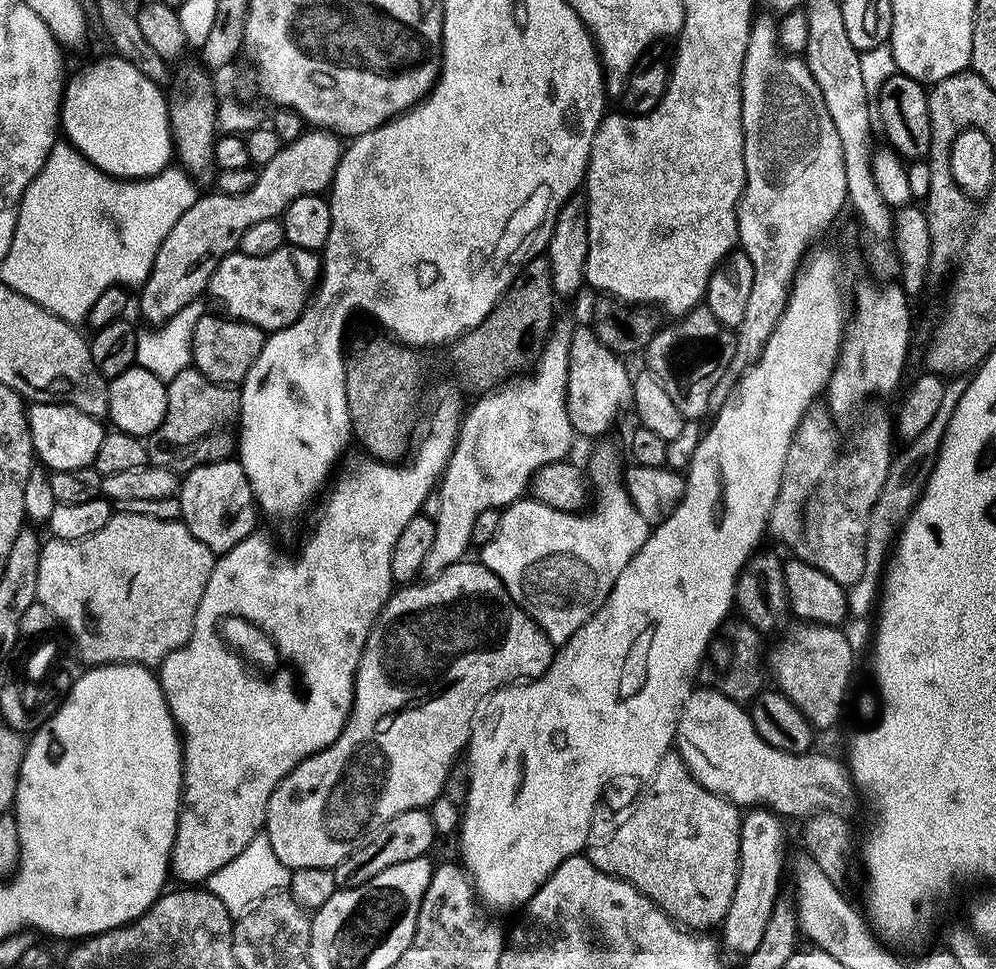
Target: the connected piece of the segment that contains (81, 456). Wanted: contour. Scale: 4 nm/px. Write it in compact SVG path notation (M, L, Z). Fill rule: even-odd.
M32 404L27 414L32 450L45 469L57 472L95 465L98 446L102 446L106 431L97 417L82 414L82 410L71 408L69 404Z

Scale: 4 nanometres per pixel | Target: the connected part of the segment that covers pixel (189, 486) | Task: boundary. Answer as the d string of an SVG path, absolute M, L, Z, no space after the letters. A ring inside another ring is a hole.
M239 459L200 464L183 473L179 481L178 499L180 520L188 527L190 534L194 534L194 538L198 538L198 542L206 545L213 554L228 552L257 531L256 499Z

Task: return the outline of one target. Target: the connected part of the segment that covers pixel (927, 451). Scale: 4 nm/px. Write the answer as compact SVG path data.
M952 378L947 381L942 406L938 406L938 414L934 414L934 422L918 434L907 445L904 453L897 455L893 459L890 470L886 474L886 482L882 486L882 492L878 494L876 505L868 515L868 534L866 537L866 556L869 561L876 560L880 556L880 548L887 549L890 544L890 537L893 535L892 524L901 525L912 510L916 498L920 494L920 489L926 479L926 474L931 472L933 465L936 464L936 455L940 452L940 442L944 437L944 431L948 425L948 420L954 414L954 406L958 406L958 398L962 398L964 393L965 381L960 378Z

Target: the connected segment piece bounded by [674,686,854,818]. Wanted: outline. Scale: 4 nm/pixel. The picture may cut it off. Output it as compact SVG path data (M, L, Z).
M707 686L693 690L684 704L684 709L680 711L680 720L676 723L674 748L684 765L688 767L688 772L703 788L723 796L737 806L763 806L781 818L804 818L817 810L844 814L852 804L854 785L847 767L841 761L839 764L834 757L823 756L822 753L816 752L817 750L801 754L770 746L770 742L766 742L756 733L751 715L741 705Z

